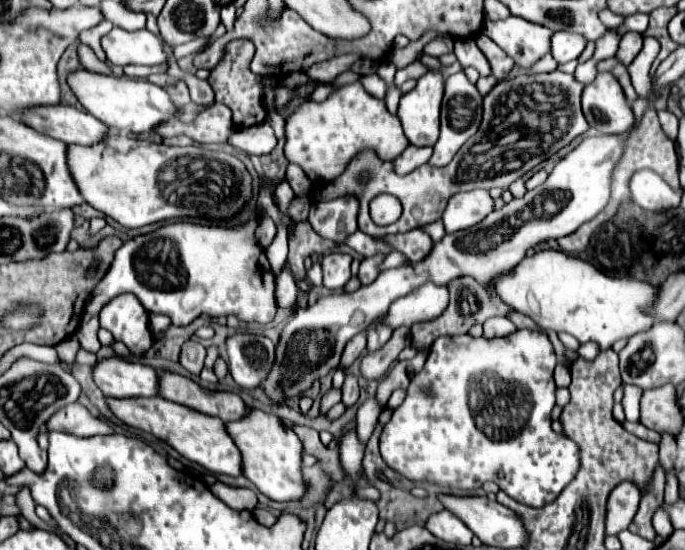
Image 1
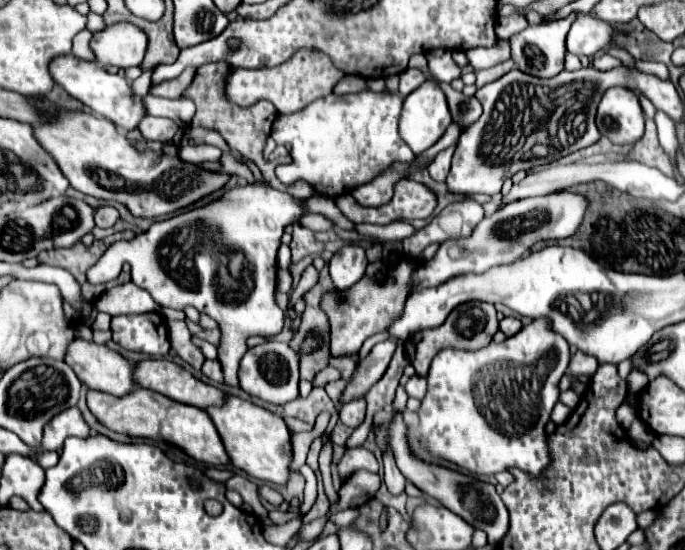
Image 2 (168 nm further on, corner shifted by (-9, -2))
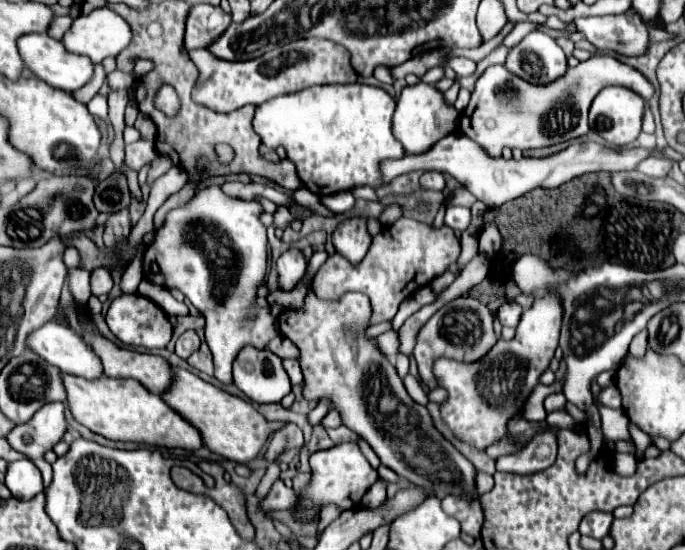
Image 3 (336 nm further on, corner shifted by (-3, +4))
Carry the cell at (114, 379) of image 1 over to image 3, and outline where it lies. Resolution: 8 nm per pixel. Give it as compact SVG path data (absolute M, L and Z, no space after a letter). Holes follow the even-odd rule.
M58 321L46 323L28 337L28 345L42 359L56 365L62 373L84 379L104 377L100 357L88 347L86 339Z

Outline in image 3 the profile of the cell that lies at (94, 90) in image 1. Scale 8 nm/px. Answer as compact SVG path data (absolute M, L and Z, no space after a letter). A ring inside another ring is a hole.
M32 33L32 35L20 37L18 49L20 49L20 55L24 59L24 65L32 73L36 73L38 79L46 81L48 85L52 85L56 89L74 93L74 91L82 89L92 79L92 73L94 73L92 61L86 55L76 55L76 53L66 51L66 47L62 47L62 41L56 41L46 33Z

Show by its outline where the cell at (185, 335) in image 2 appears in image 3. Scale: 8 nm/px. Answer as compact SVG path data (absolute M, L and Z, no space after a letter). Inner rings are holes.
M186 331L176 341L176 355L182 359L188 359L198 347L200 347L200 337L194 331Z

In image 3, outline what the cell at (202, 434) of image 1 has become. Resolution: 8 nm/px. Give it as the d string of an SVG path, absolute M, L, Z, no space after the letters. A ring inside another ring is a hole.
M62 375L64 387L68 393L68 407L74 419L86 425L90 431L104 435L112 441L134 441L162 447L178 447L196 451L204 447L200 431L178 411L174 411L160 395L148 393L142 383L136 379L94 379L88 381L84 377Z

